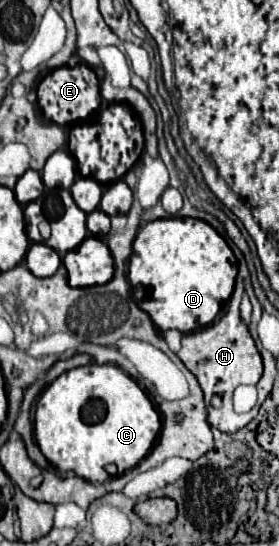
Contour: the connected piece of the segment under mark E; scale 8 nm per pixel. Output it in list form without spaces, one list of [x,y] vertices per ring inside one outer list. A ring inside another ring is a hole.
[[[76,64],[76,66],[60,66],[52,70],[38,86],[38,104],[46,118],[54,120],[54,124],[74,124],[84,118],[88,118],[102,102],[100,98],[100,86],[94,70],[88,64]]]

